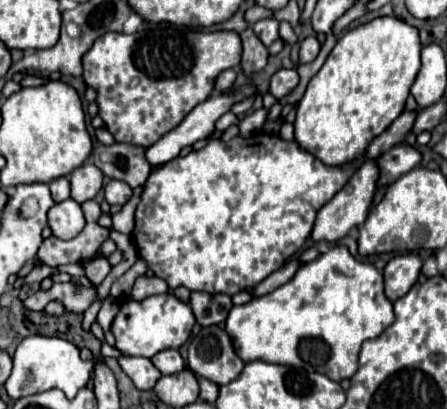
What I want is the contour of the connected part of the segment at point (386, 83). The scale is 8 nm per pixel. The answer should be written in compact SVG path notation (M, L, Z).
M377 17L347 31L297 105L293 127L299 147L329 167L361 159L365 147L403 113L409 87L421 67L419 53L417 29L395 17Z

